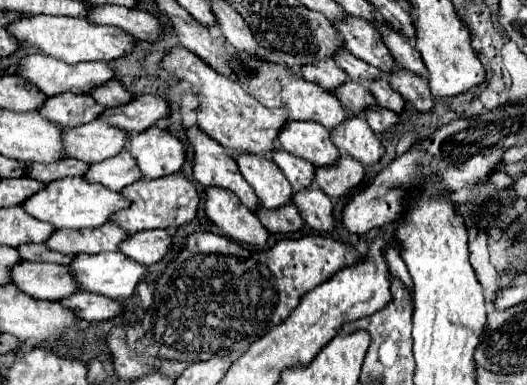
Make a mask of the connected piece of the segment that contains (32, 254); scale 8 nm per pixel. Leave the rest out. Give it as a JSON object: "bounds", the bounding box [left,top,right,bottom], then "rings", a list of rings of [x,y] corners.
{"bounds":[16,244,74,264],"rings":[[[24,244],[16,248],[20,252],[20,258],[24,260],[44,260],[44,262],[56,262],[56,264],[68,264],[74,256],[64,256],[60,252],[48,250],[44,244]]]}

